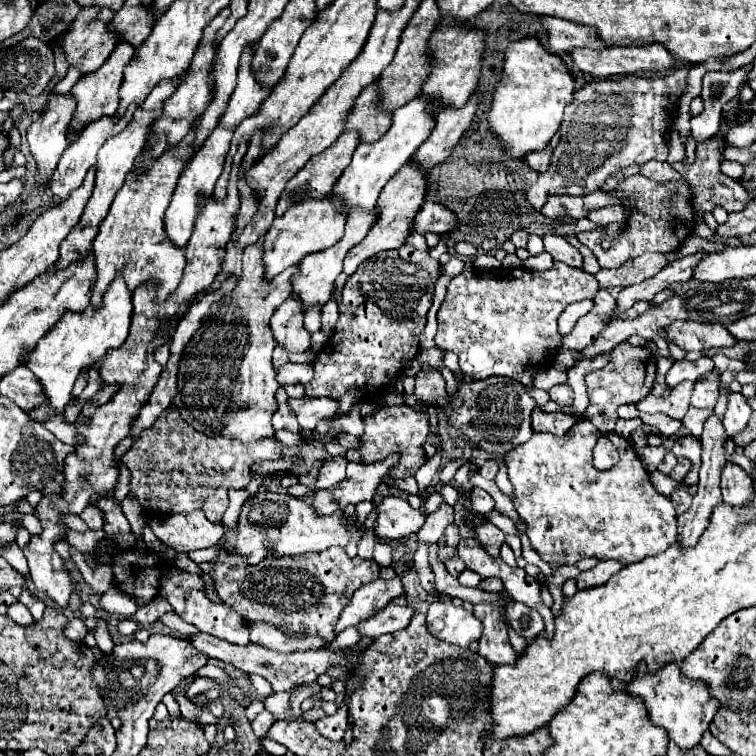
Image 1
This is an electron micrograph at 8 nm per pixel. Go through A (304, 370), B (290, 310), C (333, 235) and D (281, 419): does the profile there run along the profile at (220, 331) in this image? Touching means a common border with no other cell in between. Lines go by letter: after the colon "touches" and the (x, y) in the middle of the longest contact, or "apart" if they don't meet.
A: touches (276, 379)
B: touches (272, 316)
C: touches (264, 265)
D: touches (275, 410)

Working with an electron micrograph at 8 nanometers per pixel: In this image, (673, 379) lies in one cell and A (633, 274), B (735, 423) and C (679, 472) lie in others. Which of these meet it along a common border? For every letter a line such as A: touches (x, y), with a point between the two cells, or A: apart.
A: apart
B: apart
C: apart

